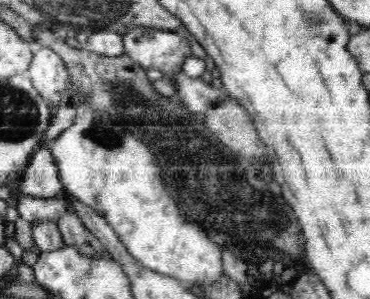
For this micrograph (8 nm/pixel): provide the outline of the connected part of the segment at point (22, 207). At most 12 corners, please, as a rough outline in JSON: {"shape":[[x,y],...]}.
{"shape":[[63,194],[48,199],[21,195],[19,215],[31,224],[57,222],[70,210]]}

